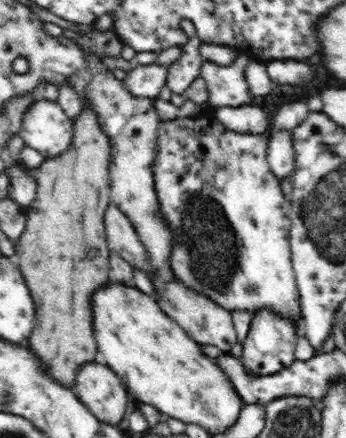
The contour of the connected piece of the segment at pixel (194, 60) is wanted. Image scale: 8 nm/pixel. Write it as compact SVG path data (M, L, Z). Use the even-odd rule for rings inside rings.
M182 19L180 26L188 35L189 41L184 45L179 59L168 66L168 75L164 84L174 93L183 94L192 81L201 75L200 68L205 59L199 54L202 41L198 38L192 21Z

